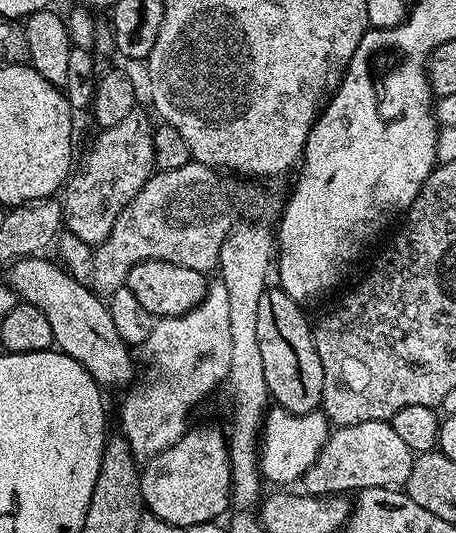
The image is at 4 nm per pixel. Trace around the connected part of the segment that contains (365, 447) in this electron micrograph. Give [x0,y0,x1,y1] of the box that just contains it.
[301,420,416,496]

